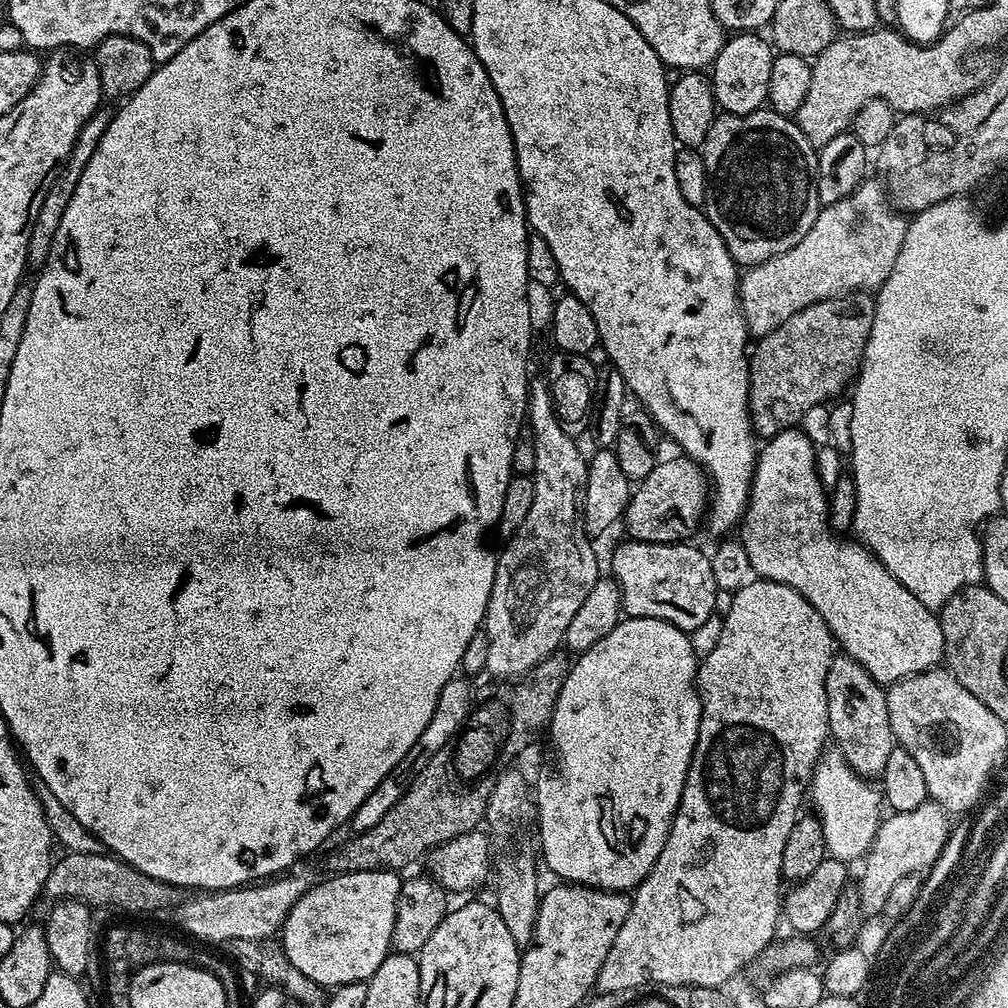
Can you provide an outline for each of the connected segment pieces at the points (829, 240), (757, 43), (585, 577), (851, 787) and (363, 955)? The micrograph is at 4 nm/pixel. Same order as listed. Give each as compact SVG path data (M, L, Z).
M865 179L846 198L833 204L821 207L818 218L810 230L806 230L802 242L798 246L790 246L786 254L778 254L761 264L751 265L748 273L740 276L740 305L748 323L749 333L759 338L770 334L786 318L798 314L806 306L814 302L822 302L826 298L842 296L846 292L872 292L884 285L890 278L890 270L894 270L894 262L898 258L898 250L902 250L902 242L906 238L908 220L894 207L888 193L879 179Z
M740 30L729 35L724 41L718 58L710 65L712 93L717 105L727 114L745 116L761 111L765 107L770 90L770 66L774 48L752 30Z
M543 375L531 377L528 386L527 427L531 428L534 438L534 503L526 513L522 526L507 541L504 549L499 549L496 557L494 586L490 590L490 602L484 615L482 634L488 640L486 662L487 675L497 676L500 682L515 682L527 676L538 662L545 660L564 644L564 635L570 626L570 618L578 614L578 606L586 602L586 594L594 590L594 582L602 578L600 564L596 561L593 541L584 531L584 495L588 462L585 453L580 453L577 441L562 426L556 417L556 407L552 405L552 389Z
M838 750L825 751L812 769L810 804L812 800L816 807L814 812L822 826L824 846L831 859L859 861L872 844L882 819L882 796L868 784L871 783L854 771Z
M392 870L341 872L313 883L284 919L282 947L294 970L328 990L369 980L393 947L402 883L396 876Z

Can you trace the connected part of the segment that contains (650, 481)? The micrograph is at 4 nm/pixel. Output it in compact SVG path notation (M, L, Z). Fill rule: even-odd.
M683 454L673 460L661 459L646 474L644 480L635 485L628 497L628 505L622 517L623 527L628 527L628 536L633 540L651 544L678 544L693 539L706 516L710 499L710 481L703 468Z

